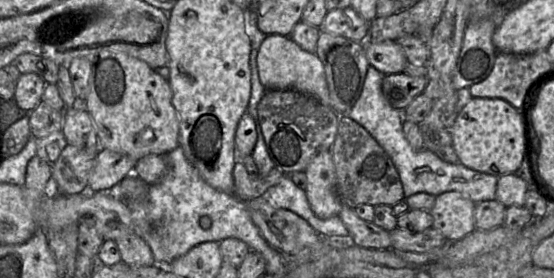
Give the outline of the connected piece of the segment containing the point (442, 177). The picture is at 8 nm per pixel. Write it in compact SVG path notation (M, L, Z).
M369 65L361 94L348 112L348 116L364 127L391 157L403 185L405 199L425 192L438 196L447 191L458 191L474 203L494 200L498 177L470 169L461 163L451 164L441 160L428 149L414 150L403 133L402 112L393 108L382 93L385 74Z

